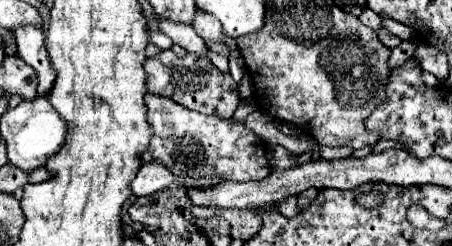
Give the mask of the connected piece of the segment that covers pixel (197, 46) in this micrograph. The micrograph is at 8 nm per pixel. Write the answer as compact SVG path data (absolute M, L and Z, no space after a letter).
M155 16L159 30L163 34L167 34L175 44L183 46L187 52L195 52L195 54L205 54L207 46L203 42L201 36L197 36L195 28L191 24L181 24L181 22L173 22L173 20L165 20L161 16Z

